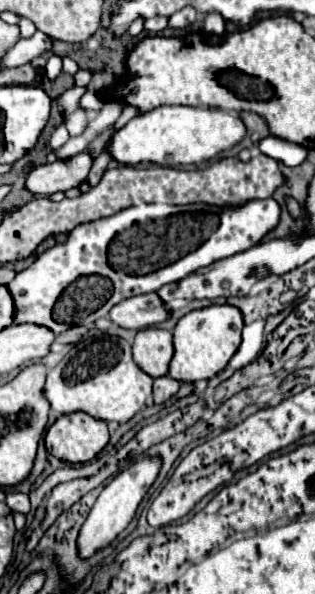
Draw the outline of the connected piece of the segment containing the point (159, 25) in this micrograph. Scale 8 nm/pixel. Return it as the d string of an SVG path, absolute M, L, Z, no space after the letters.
M152 17L152 19L148 19L144 23L144 29L148 33L162 33L166 29L166 25L168 25L168 19L166 17Z

